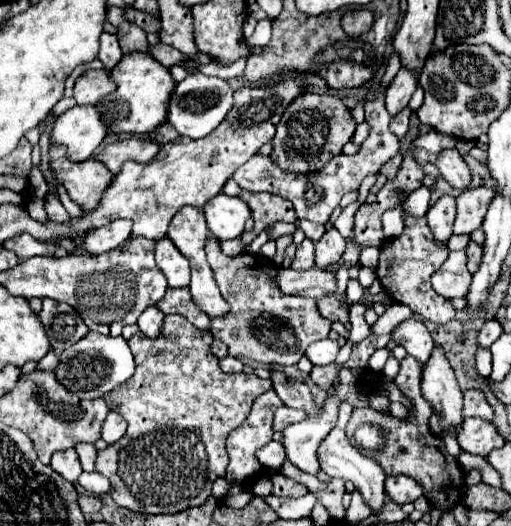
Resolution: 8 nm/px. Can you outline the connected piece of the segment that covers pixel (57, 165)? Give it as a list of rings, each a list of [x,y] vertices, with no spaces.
[[[50,145],[50,171],[64,185],[70,199],[82,211],[94,211],[114,175],[98,159],[74,163],[68,159],[64,145]]]

